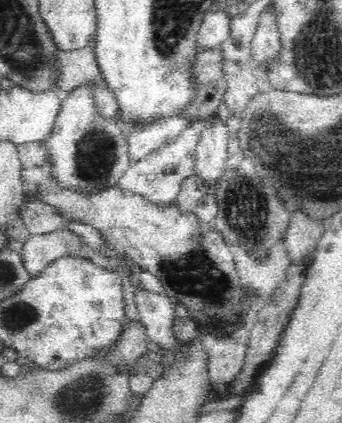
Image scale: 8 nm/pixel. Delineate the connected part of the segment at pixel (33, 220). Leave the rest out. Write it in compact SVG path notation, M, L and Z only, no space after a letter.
M26 185L26 194L30 204L27 204L21 219L24 227L31 235L49 234L65 226L65 220L53 207L39 203L36 187Z

